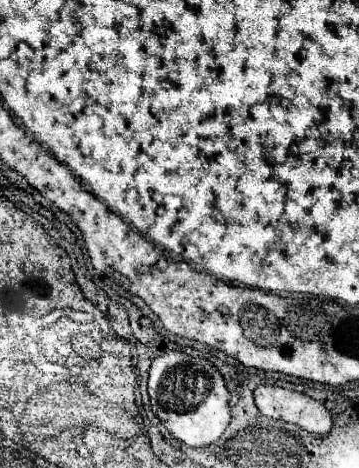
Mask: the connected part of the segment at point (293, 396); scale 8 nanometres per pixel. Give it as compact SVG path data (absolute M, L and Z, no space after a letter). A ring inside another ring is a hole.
M258 385L254 389L256 407L262 415L296 423L314 435L326 435L332 429L332 413L322 401L276 385Z

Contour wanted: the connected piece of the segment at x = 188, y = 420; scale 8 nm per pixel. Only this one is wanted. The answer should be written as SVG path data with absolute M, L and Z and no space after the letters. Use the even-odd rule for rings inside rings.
M166 351L152 361L148 373L152 411L178 441L202 447L212 445L224 435L230 425L230 391L214 363L182 351Z

